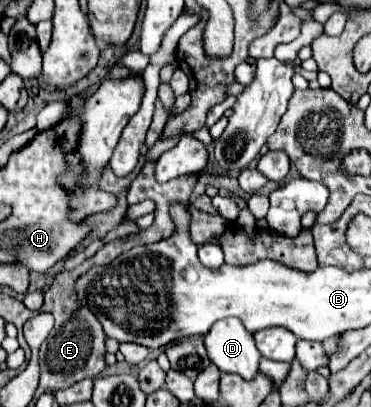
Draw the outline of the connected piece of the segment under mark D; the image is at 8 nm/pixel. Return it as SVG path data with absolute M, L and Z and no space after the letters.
M222 319L216 321L212 325L212 329L206 333L204 337L206 343L206 351L210 361L224 373L236 373L244 379L252 379L258 373L258 361L260 361L260 353L254 345L254 335L250 331L246 331L246 327L242 325L242 321L238 319Z

